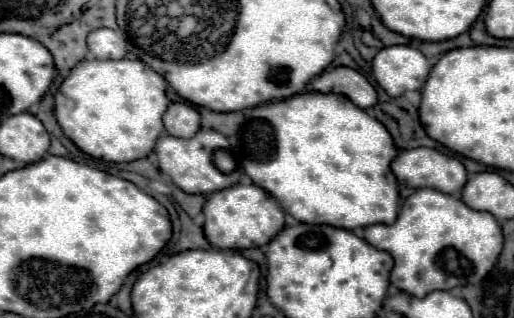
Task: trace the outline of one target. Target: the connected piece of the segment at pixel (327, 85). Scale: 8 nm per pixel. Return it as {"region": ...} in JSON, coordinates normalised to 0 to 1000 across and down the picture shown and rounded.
{"region":[[[671,208],[632,220],[628,233],[613,239],[605,252],[605,277],[613,289],[628,289],[628,296],[636,296],[636,289],[667,296],[667,302],[683,308],[683,321],[691,321],[691,333],[698,333],[706,346],[733,321],[733,289],[714,258],[714,245]]]}

